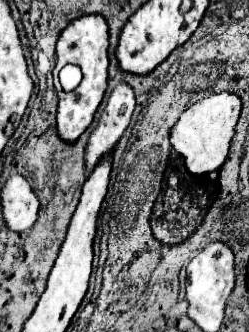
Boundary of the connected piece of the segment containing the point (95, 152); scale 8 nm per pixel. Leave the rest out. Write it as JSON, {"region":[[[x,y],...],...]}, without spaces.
{"region":[[[126,83],[118,85],[114,89],[114,93],[110,95],[106,109],[100,115],[98,127],[94,127],[92,133],[90,133],[90,137],[88,137],[86,155],[84,155],[86,177],[90,175],[90,171],[94,171],[94,167],[106,155],[110,155],[110,151],[116,145],[116,141],[122,137],[124,129],[130,123],[134,105],[136,105],[136,99],[134,99],[132,87],[126,85]]]}

